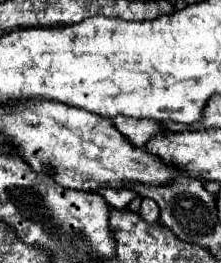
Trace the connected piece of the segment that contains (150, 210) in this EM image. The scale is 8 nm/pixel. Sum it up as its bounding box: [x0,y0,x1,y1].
[141,199,159,223]

